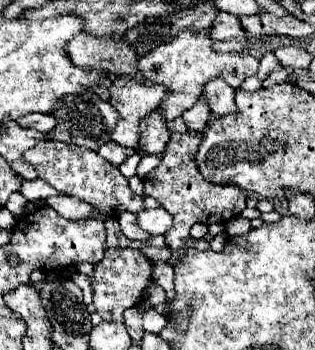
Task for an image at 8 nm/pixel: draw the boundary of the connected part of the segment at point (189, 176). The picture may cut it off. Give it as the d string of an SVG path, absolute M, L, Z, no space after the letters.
M173 133L169 145L161 155L161 163L145 179L145 195L155 197L173 217L173 227L165 235L165 241L171 249L181 249L189 237L193 223L229 223L245 209L245 195L237 187L223 187L207 181L197 167L197 149L203 139L203 133Z

